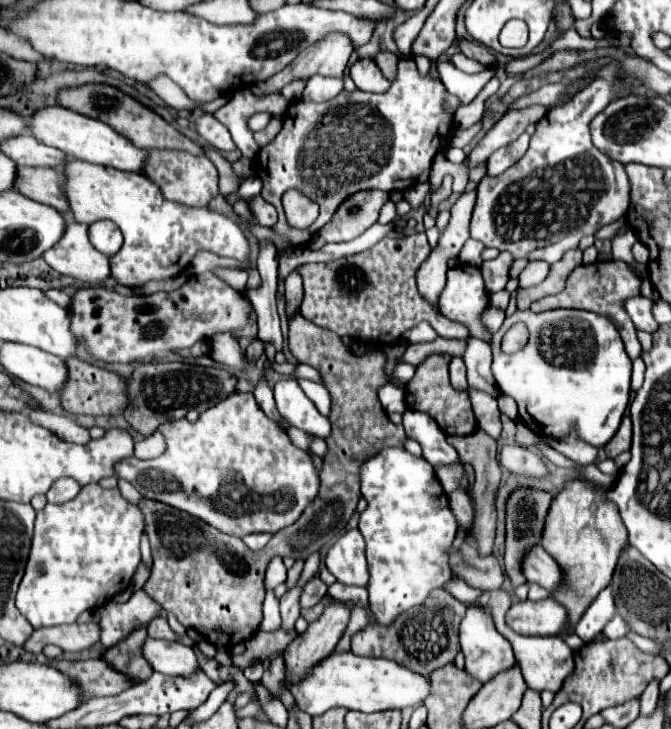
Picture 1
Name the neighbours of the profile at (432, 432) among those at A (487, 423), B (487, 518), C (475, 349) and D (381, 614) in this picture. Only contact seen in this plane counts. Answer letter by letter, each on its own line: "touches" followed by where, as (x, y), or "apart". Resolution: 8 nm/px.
A: apart
B: touches (453, 447)
C: apart
D: touches (428, 461)

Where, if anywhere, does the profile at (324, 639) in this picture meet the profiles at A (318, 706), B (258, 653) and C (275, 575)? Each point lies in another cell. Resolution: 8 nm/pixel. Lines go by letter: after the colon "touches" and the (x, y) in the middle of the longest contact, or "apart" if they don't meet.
A: touches (312, 666)
B: touches (290, 643)
C: apart

